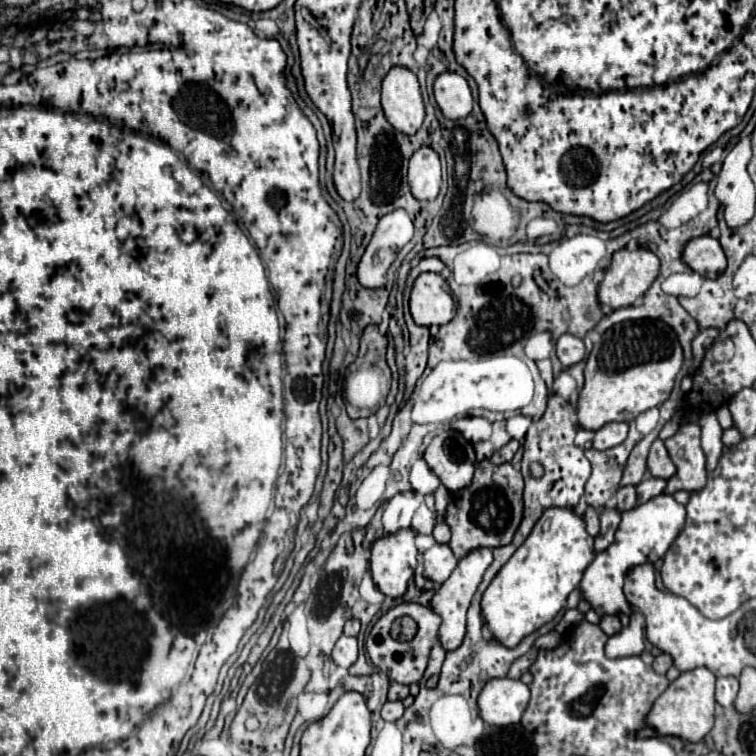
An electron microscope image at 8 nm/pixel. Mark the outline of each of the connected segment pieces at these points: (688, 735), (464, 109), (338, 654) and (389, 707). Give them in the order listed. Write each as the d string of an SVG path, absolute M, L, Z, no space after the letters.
M698 667L692 671L682 673L676 681L670 683L670 687L654 701L654 709L650 711L648 725L652 725L658 735L676 735L684 741L702 741L704 735L714 725L714 673L706 667Z
M444 71L434 81L434 97L442 113L450 119L462 119L472 111L472 91L468 81L452 71Z
M342 635L336 645L334 645L334 651L332 651L332 661L340 667L350 667L358 657L358 641L356 637L346 637Z
M386 701L382 707L382 719L384 721L396 721L404 713L404 705L400 701Z

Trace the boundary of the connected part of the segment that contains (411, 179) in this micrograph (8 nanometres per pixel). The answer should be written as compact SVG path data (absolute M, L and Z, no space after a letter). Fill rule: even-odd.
M424 145L418 151L414 151L414 155L410 157L408 183L410 183L412 195L420 201L434 199L438 195L442 185L440 157L432 147Z

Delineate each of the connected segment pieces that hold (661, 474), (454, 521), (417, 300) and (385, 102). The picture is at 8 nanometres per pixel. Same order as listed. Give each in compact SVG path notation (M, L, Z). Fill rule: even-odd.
M657 438L651 445L647 458L647 470L652 477L669 480L676 473L664 441Z
M480 461L476 465L472 483L450 495L450 503L444 513L444 519L452 531L448 545L456 559L466 557L470 551L476 551L480 547L496 549L510 545L522 521L522 489L522 475L510 463L494 465L490 461Z
M420 273L412 295L410 313L418 325L444 325L456 315L454 297L442 287L438 273Z
M392 67L382 81L382 109L394 129L412 135L420 129L426 111L418 77L406 67Z

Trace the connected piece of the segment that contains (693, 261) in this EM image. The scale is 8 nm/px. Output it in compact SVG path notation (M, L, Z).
M708 235L692 239L686 245L682 259L692 271L696 271L708 279L718 277L722 273L722 269L726 269L726 255L724 255L718 239L712 239Z

